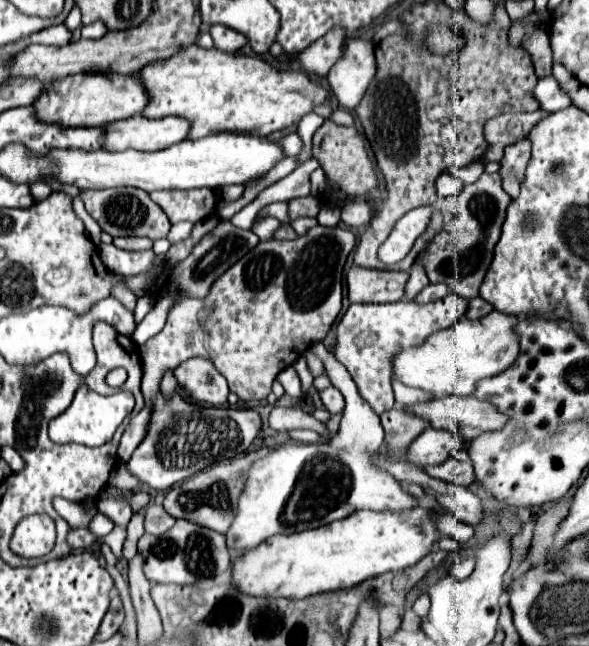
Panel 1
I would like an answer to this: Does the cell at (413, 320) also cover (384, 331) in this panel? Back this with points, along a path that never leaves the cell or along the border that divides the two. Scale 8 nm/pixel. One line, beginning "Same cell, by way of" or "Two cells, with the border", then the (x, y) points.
Same cell, by way of (399, 322)

